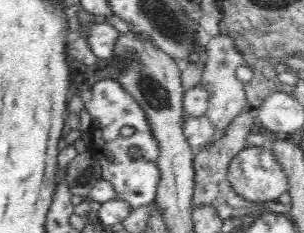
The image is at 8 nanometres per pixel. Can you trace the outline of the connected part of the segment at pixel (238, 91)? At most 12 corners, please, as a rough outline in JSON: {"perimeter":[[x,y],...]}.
{"perimeter":[[229,35],[204,42],[199,84],[209,90],[205,115],[212,141],[225,135],[246,105],[236,77],[244,57]]}

